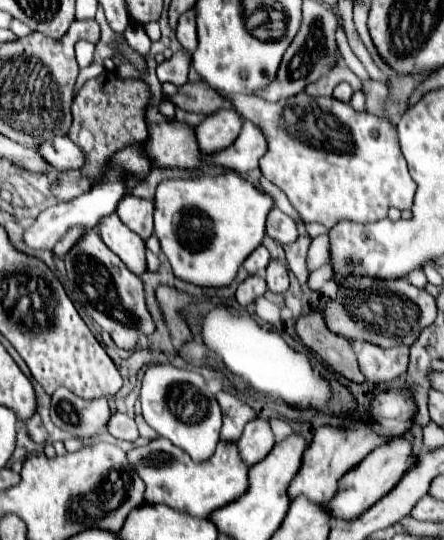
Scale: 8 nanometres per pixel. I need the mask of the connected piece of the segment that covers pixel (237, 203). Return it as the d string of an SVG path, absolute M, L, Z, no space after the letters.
M226 172L220 176L162 180L156 188L154 206L156 206L154 208L156 236L160 240L162 252L166 254L176 278L196 286L204 286L204 288L224 288L232 284L246 256L262 244L266 214L274 204L266 192L254 188L236 172Z

